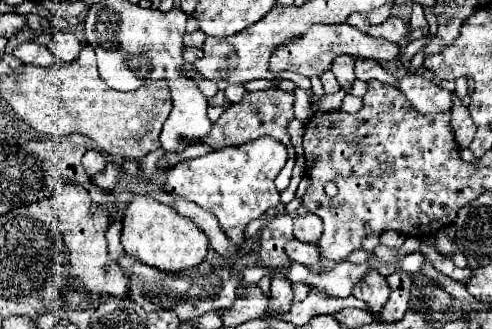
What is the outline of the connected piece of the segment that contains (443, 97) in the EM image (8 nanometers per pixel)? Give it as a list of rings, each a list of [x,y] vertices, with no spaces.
[[[406,72],[404,76],[400,76],[396,80],[396,90],[404,94],[414,112],[424,116],[452,108],[452,92],[418,74]]]

